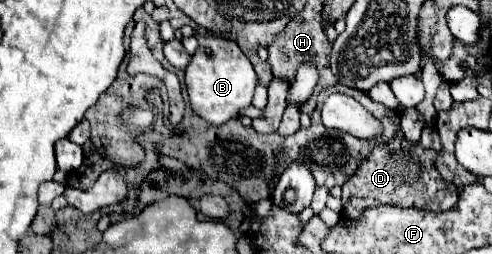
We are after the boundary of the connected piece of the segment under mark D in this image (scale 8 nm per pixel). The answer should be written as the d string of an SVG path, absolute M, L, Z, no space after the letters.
M401 131L395 139L377 143L373 155L369 155L369 159L355 171L353 179L343 187L343 215L355 219L367 207L379 205L415 207L431 213L453 209L459 201L459 191L435 171L435 159L435 151L423 149L421 143L409 143Z

